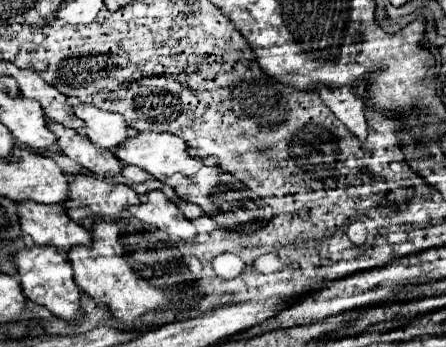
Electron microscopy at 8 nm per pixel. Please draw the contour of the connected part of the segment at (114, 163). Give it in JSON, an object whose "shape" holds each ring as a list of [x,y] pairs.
{"shape":[[[48,121],[48,127],[54,131],[62,153],[68,155],[70,159],[74,159],[76,163],[80,163],[82,167],[86,167],[92,173],[102,175],[102,177],[116,177],[116,175],[122,173],[124,165],[118,157],[114,157],[112,151],[96,149],[88,141],[88,137],[84,137],[84,135],[76,133],[74,129],[68,129],[60,123]]]}

